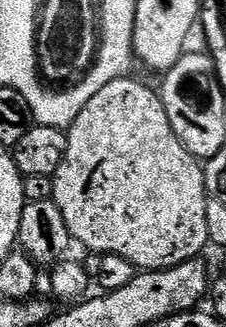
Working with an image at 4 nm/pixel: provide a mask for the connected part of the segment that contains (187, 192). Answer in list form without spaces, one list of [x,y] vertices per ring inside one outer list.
[[[127,75],[108,83],[99,93],[93,97],[76,115],[76,119],[70,124],[66,134],[68,139],[68,151],[64,151],[64,163],[54,172],[53,201],[56,207],[60,207],[60,215],[64,215],[64,223],[68,223],[68,231],[75,242],[78,241],[91,253],[108,255],[120,255],[128,259],[128,263],[134,265],[138,271],[153,271],[156,269],[171,269],[185,261],[192,261],[203,256],[202,252],[208,249],[208,194],[206,192],[206,170],[203,162],[194,157],[180,143],[176,131],[172,131],[172,123],[168,123],[168,111],[164,111],[164,103],[157,92],[154,93],[142,81],[133,81],[133,76]]]

